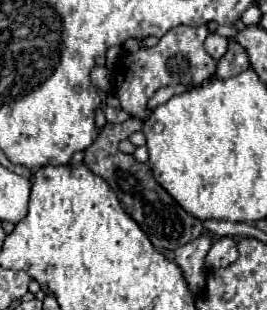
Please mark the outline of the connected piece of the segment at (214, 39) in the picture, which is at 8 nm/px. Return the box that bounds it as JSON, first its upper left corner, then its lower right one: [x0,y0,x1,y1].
[205,33,227,59]

